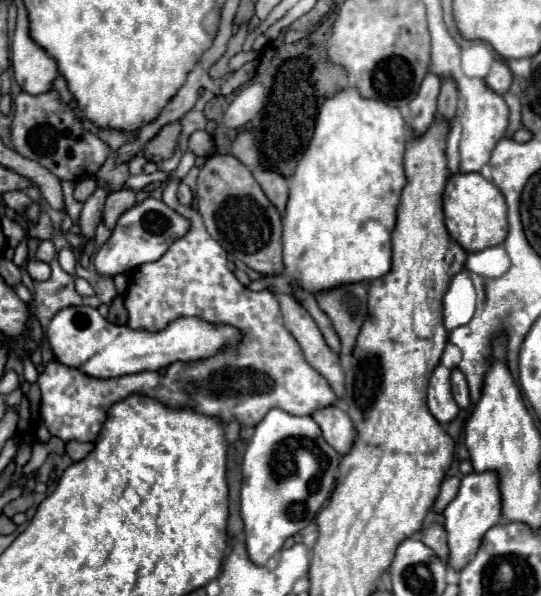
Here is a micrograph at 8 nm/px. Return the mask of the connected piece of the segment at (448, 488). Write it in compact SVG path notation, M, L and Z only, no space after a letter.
M448 476L444 482L442 482L442 490L438 494L438 500L434 504L432 510L436 512L442 512L444 506L448 504L448 500L452 500L452 496L456 496L456 488L460 486L460 476Z

